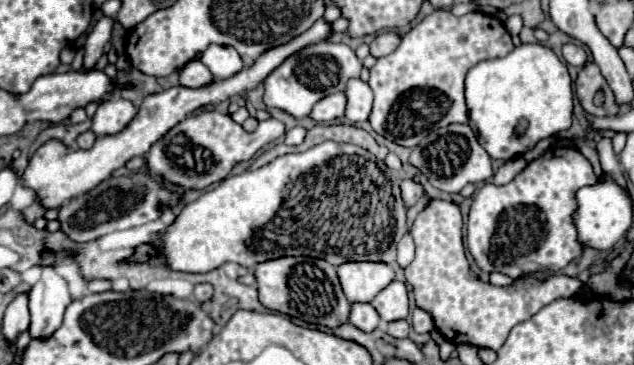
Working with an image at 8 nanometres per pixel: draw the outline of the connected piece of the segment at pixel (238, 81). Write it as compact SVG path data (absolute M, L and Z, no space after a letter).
M321 18L321 20L317 20L317 24L313 24L313 28L309 28L301 36L295 36L293 40L289 40L289 44L281 44L281 48L269 48L269 52L263 52L251 66L245 66L241 72L237 72L237 76L231 76L227 80L213 80L213 84L205 84L205 88L175 86L175 88L163 90L161 94L147 96L143 100L137 116L129 122L129 126L123 132L119 132L115 136L97 138L95 146L89 150L67 148L61 142L51 140L33 154L33 158L29 160L29 166L23 174L23 182L25 182L25 186L29 186L37 192L37 196L45 208L59 208L63 202L73 200L79 194L95 188L99 182L107 180L111 176L111 172L125 166L125 162L129 158L147 154L149 148L157 140L161 140L161 136L165 136L165 132L169 132L169 128L173 128L181 120L185 120L185 116L197 112L203 106L217 106L219 102L225 102L233 96L255 90L265 80L265 76L269 76L269 72L273 72L273 68L277 68L281 62L285 62L289 56L293 56L293 52L299 52L301 48L325 42L331 34L333 34L331 24L325 18Z

